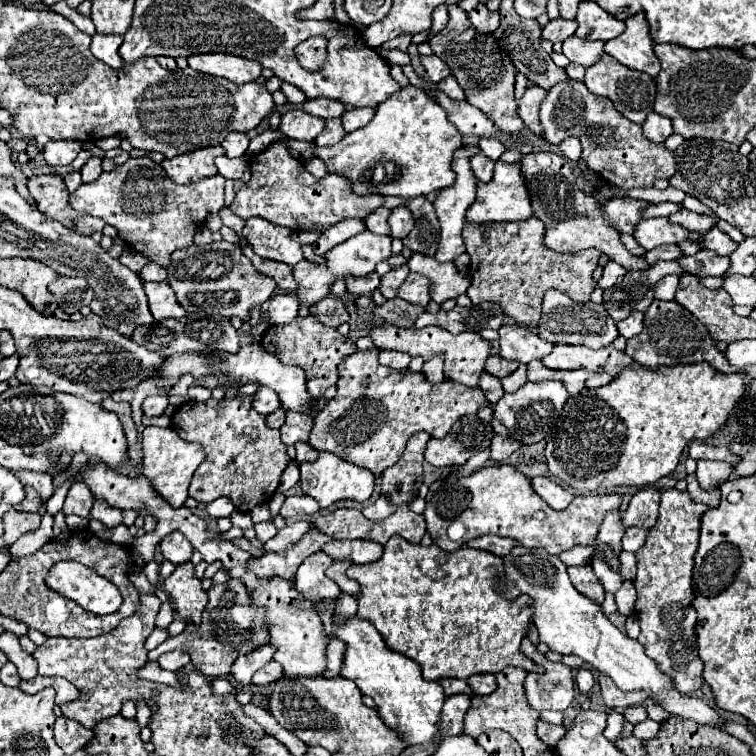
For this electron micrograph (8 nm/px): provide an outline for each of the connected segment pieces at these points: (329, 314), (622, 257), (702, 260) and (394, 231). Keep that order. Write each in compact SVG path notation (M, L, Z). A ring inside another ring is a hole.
M327 297L325 301L321 301L319 305L315 305L315 307L311 309L311 313L313 313L313 315L317 317L317 321L323 323L323 325L333 325L333 327L337 327L339 323L347 323L347 321L349 321L349 313L347 313L343 301L341 301L341 299L335 299L335 297ZM337 313L343 315L341 321L337 319Z
M529 153L521 159L521 171L531 193L533 213L547 227L545 245L549 245L549 249L559 253L577 253L595 247L621 267L639 271L649 267L645 257L635 257L625 249L625 245L619 241L621 233L603 217L597 201L577 187L577 175L567 157L559 153Z
M705 249L693 257L689 257L689 255L681 257L681 263L685 265L685 269L689 269L689 273L701 273L701 277L725 275L725 271L729 269L729 261L731 261L729 257L721 257L713 251L705 251Z
M401 205L401 207L395 207L391 211L391 217L389 217L389 227L391 227L391 237L397 237L397 239L403 239L411 229L413 229L413 215L409 211L409 207Z

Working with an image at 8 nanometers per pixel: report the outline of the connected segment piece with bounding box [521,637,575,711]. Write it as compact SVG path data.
M523 637L521 653L525 653L537 665L545 667L543 675L531 673L525 679L525 693L529 705L537 711L545 711L545 709L565 711L575 697L575 683L573 683L571 669L563 663L549 661L543 653L537 651L537 647L527 637Z

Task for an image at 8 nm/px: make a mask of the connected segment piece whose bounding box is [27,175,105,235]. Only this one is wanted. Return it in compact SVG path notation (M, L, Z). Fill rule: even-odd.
M33 175L27 181L27 189L37 201L41 213L53 217L77 233L91 235L105 227L105 221L77 213L69 207L69 191L65 189L65 183L59 175Z

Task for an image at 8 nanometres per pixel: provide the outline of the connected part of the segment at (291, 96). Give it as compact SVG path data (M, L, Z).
M283 83L281 85L281 91L287 95L287 99L289 99L289 103L305 103L307 101L307 97L305 97L305 93L301 91L301 89L297 89L295 85L291 85L291 83Z

